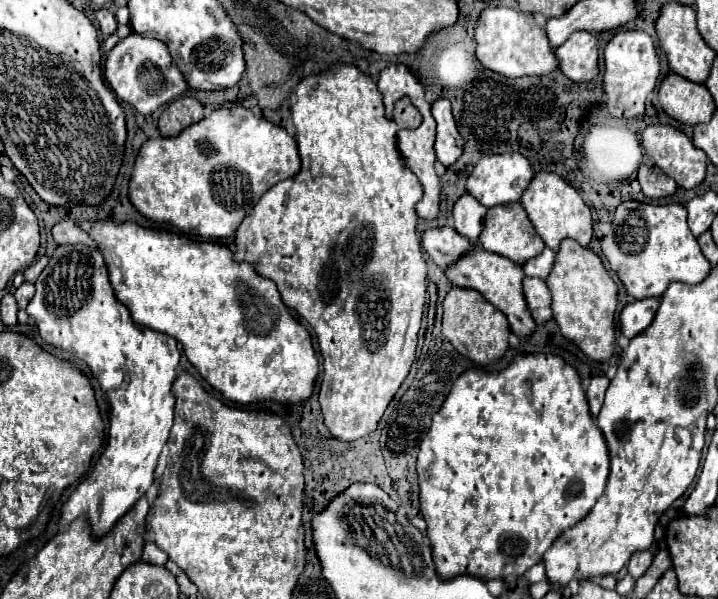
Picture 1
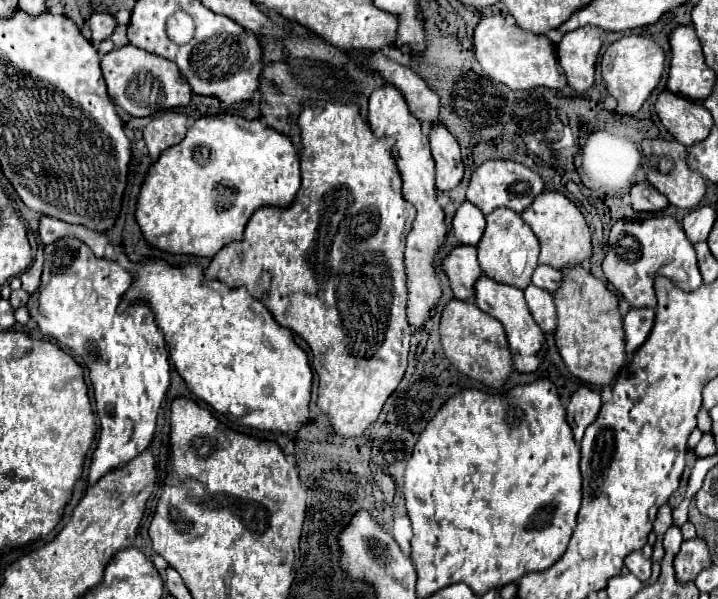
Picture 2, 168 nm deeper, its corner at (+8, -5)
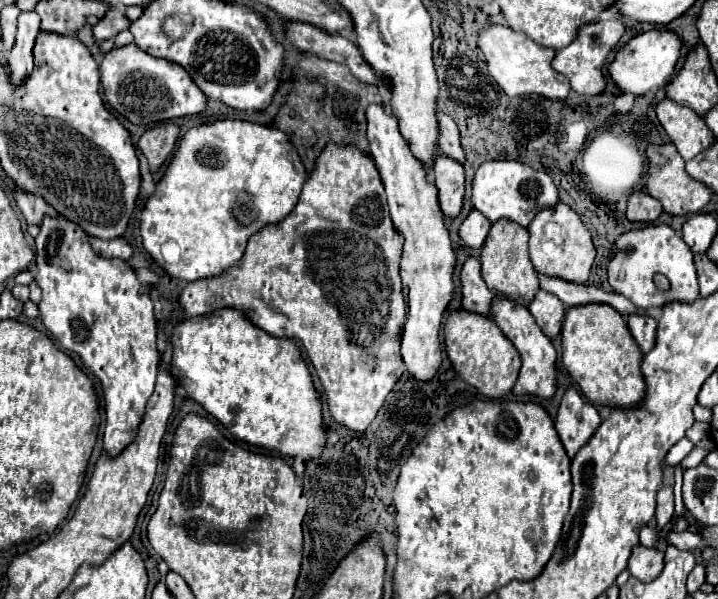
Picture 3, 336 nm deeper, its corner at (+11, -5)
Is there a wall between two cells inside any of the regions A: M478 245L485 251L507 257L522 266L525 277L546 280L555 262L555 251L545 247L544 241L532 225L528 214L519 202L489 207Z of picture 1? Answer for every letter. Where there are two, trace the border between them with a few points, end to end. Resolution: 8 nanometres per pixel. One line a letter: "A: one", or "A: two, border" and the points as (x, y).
A: two, border (545, 247), (534, 257), (529, 258), (522, 266)

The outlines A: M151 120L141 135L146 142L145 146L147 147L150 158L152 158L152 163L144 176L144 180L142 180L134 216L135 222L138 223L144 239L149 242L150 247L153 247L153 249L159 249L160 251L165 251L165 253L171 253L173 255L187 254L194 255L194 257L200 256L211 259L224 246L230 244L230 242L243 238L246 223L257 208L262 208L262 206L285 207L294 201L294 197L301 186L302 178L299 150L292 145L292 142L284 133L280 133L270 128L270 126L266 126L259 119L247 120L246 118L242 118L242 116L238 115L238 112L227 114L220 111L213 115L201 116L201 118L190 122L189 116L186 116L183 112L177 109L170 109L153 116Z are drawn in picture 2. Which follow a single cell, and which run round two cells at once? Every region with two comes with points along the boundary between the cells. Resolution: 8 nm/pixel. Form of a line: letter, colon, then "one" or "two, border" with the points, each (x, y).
A: two, border (190, 122), (185, 136), (174, 145), (164, 149), (152, 161)

